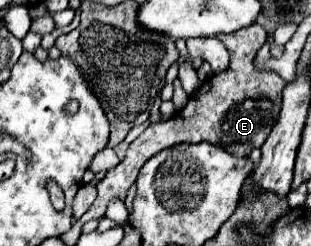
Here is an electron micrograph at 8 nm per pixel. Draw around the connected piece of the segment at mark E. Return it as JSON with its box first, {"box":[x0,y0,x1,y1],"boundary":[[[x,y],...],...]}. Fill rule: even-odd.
{"box":[79,23,285,225],"boundary":[[[257,23],[243,27],[235,33],[229,35],[219,35],[219,39],[223,41],[223,45],[229,49],[231,53],[231,65],[229,69],[225,69],[219,75],[209,77],[209,91],[205,95],[201,95],[199,101],[191,101],[185,105],[185,109],[181,109],[179,113],[175,113],[175,117],[171,117],[165,123],[155,123],[149,125],[127,149],[125,159],[107,171],[107,175],[103,177],[103,181],[97,185],[97,199],[95,203],[89,207],[89,211],[79,219],[83,221],[83,225],[89,219],[101,219],[105,215],[107,203],[113,197],[125,199],[129,187],[136,182],[139,169],[143,167],[143,163],[147,159],[151,159],[155,153],[177,145],[177,143],[213,143],[221,149],[225,149],[231,155],[239,155],[239,157],[249,157],[251,149],[261,147],[263,141],[267,139],[267,135],[271,133],[271,127],[275,125],[275,119],[279,115],[279,107],[281,107],[281,91],[285,87],[285,79],[281,79],[275,71],[271,69],[259,69],[253,61],[257,51],[263,47],[265,43],[265,29],[259,27]],[[259,77],[271,77],[269,87],[265,83],[259,83]]]}

